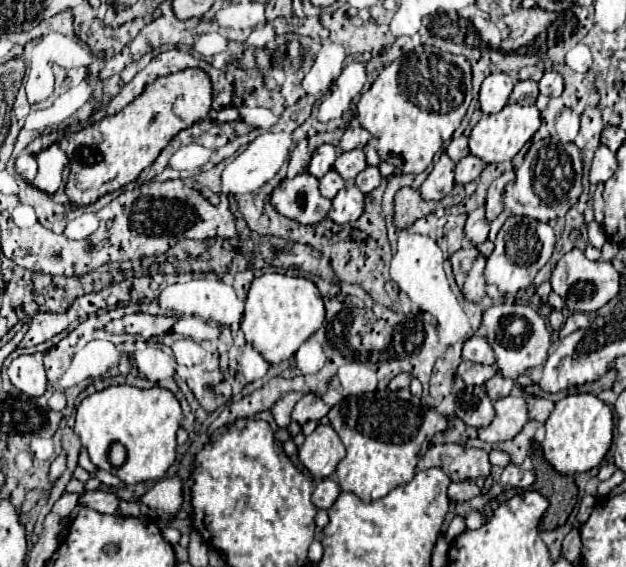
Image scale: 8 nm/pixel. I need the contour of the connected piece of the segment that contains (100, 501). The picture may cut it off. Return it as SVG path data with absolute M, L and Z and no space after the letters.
M99 490L97 492L85 492L81 496L81 500L79 500L79 506L76 506L71 512L71 517L68 522L69 525L62 530L60 540L66 537L71 522L75 520L80 510L83 509L83 506L93 508L93 510L97 510L101 514L111 514L111 516L119 514L119 498L115 494L111 494L111 492L99 492Z

